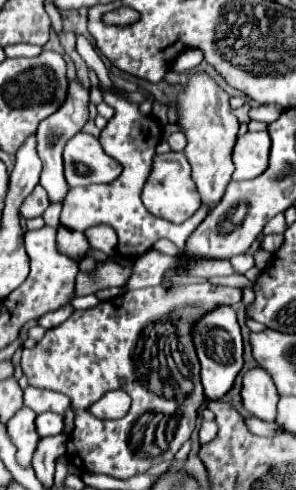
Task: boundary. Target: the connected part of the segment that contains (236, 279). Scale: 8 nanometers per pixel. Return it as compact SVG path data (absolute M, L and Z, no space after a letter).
M235 274L226 277L214 277L209 279L212 284L215 285L223 285L223 286L233 286L242 288L244 286L248 286L254 290L254 286L256 282L250 282L245 275Z

